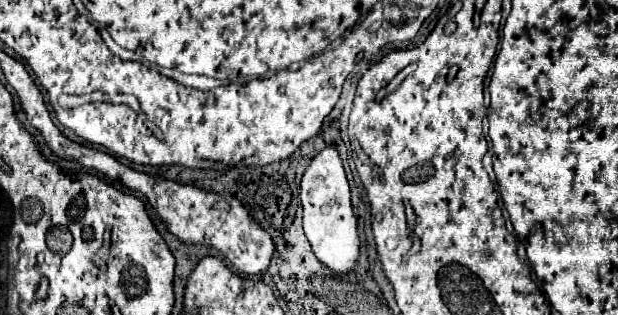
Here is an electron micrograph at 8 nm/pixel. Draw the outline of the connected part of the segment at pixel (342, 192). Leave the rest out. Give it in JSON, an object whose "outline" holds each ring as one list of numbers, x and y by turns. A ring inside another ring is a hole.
{"outline":[[325,147,311,159,301,179,299,199,303,205,305,235,313,247,315,257,335,273,347,273,349,269,353,269,359,255,357,221,351,209,349,183,337,149]]}

